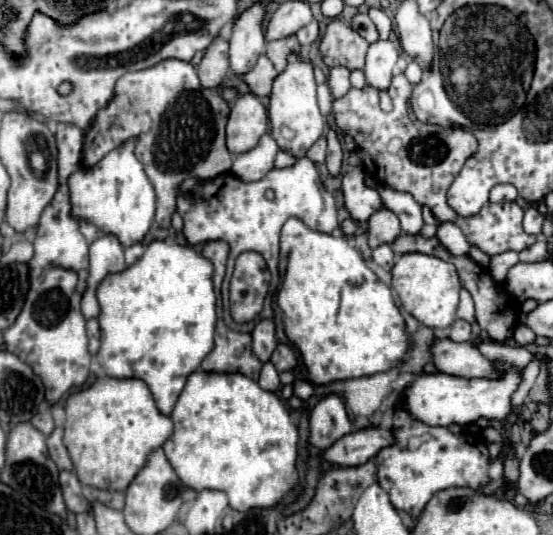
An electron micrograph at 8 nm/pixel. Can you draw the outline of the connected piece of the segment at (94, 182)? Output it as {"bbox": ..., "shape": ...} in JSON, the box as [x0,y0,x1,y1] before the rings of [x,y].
{"bbox":[68,139,154,247],"shape":[[[134,139],[126,141],[122,147],[110,151],[96,167],[92,169],[80,169],[76,175],[70,175],[68,179],[68,189],[70,189],[70,203],[72,203],[72,217],[76,221],[88,221],[94,223],[102,233],[106,235],[114,235],[118,237],[118,241],[122,243],[122,247],[130,247],[134,243],[142,243],[148,229],[151,228],[154,221],[154,187],[148,181],[142,163],[134,157]]]}

